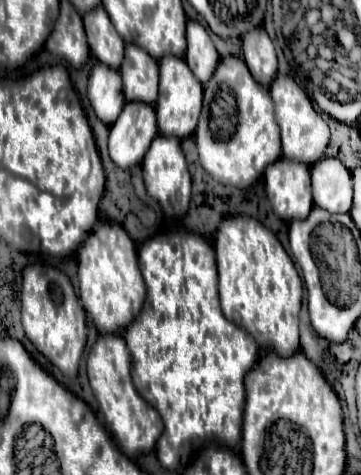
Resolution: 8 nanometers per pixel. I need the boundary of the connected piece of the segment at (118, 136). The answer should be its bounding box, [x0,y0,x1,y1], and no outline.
[110,101,158,169]

